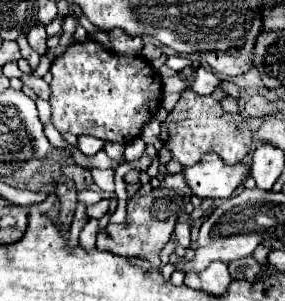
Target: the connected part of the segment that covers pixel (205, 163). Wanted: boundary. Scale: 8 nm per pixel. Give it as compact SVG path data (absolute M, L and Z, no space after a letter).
M209 152L199 164L185 168L183 174L195 196L229 198L249 176L249 168L243 162L229 166L217 154Z

